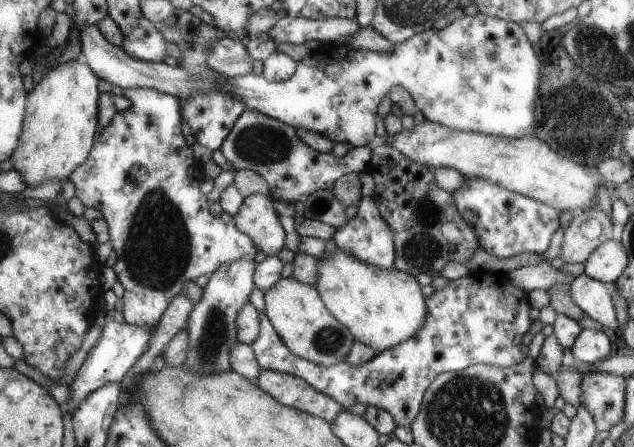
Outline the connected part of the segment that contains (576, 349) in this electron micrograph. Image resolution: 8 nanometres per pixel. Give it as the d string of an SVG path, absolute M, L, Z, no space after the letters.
M584 329L576 338L570 352L580 366L592 366L604 360L612 350L612 340L606 332L595 329Z

